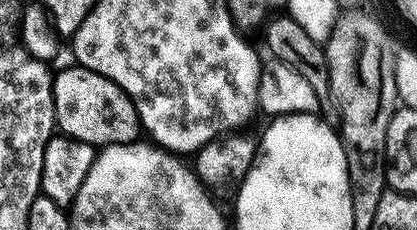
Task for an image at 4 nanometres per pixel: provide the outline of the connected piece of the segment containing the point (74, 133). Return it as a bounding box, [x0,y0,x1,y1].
[53,63,143,147]

